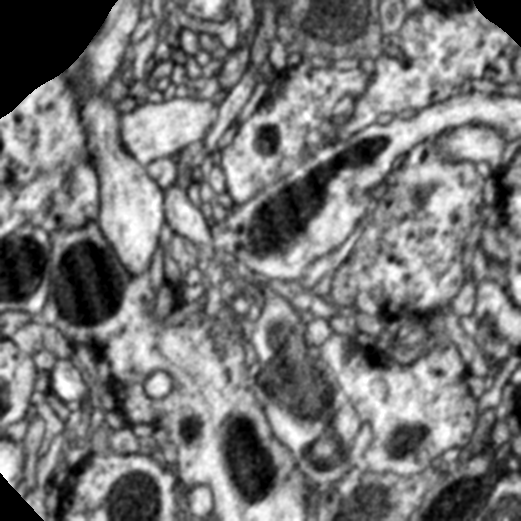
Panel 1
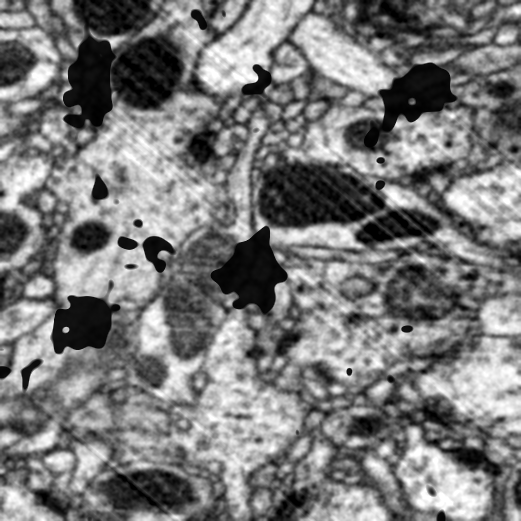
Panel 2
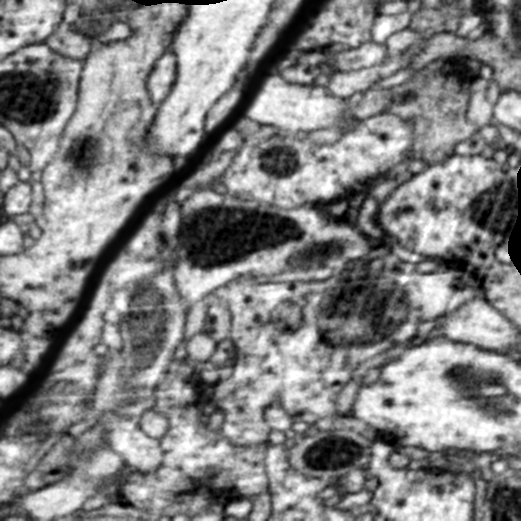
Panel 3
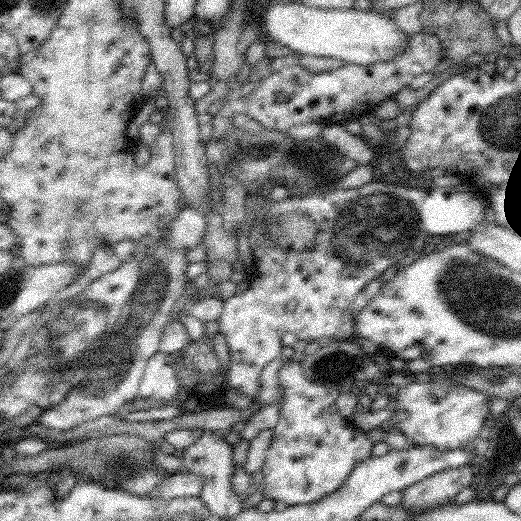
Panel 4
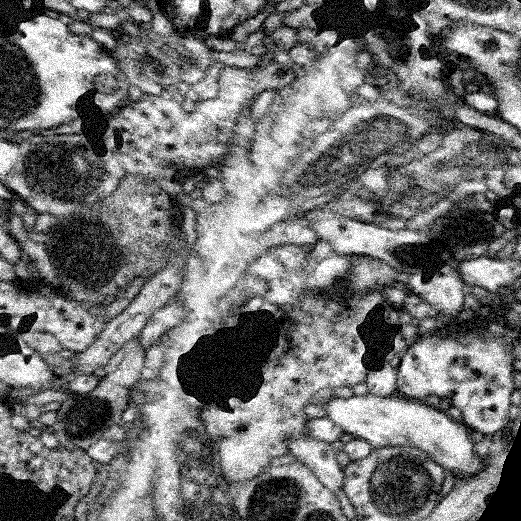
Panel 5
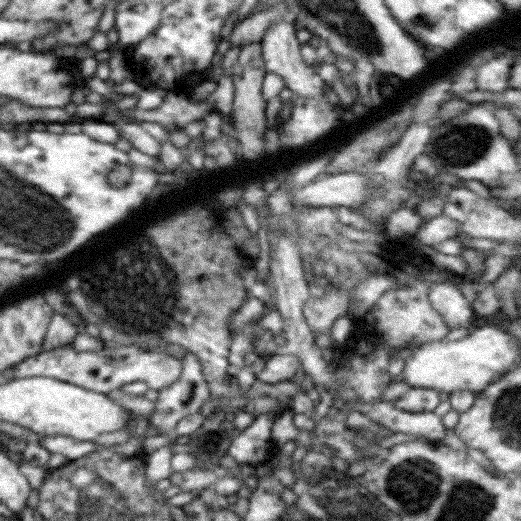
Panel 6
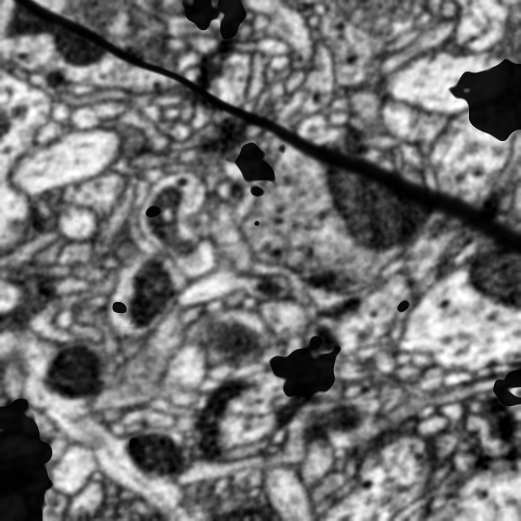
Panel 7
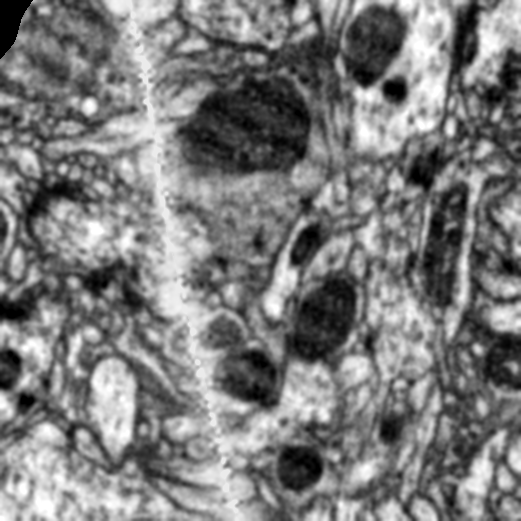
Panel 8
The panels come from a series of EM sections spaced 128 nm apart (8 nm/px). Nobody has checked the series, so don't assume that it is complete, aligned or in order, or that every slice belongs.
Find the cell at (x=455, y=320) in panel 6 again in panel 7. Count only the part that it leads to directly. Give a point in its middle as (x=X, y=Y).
(x=75, y=223)

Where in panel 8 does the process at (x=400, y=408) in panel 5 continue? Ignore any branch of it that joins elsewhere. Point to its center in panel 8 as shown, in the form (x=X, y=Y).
(x=112, y=402)

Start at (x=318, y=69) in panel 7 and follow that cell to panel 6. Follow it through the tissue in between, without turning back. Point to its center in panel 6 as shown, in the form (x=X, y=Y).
(x=183, y=396)

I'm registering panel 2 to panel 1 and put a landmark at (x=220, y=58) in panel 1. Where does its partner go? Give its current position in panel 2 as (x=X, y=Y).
(x=409, y=49)

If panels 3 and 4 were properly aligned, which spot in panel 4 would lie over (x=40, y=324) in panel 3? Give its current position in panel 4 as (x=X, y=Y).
(x=23, y=215)

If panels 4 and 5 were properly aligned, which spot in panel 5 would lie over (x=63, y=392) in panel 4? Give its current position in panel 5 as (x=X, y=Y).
(x=424, y=135)

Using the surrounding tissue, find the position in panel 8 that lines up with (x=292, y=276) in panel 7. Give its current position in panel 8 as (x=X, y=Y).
(x=292, y=237)

